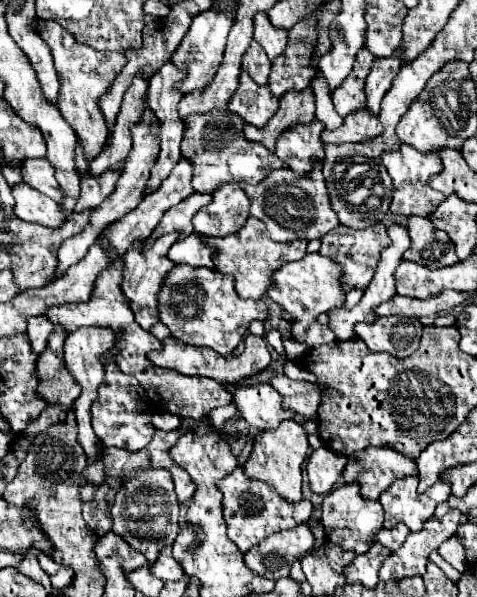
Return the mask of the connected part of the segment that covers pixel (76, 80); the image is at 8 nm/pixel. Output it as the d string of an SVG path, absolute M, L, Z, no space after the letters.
M37 19L37 25L39 25L43 41L51 47L57 77L61 83L57 107L61 115L65 117L65 121L75 129L77 139L83 143L85 157L91 163L91 159L95 159L95 155L103 151L103 143L107 139L107 125L97 101L99 101L99 95L103 95L103 91L111 85L111 79L115 79L115 75L125 65L125 57L121 53L101 53L87 45L77 43L73 33L69 33L55 21Z

